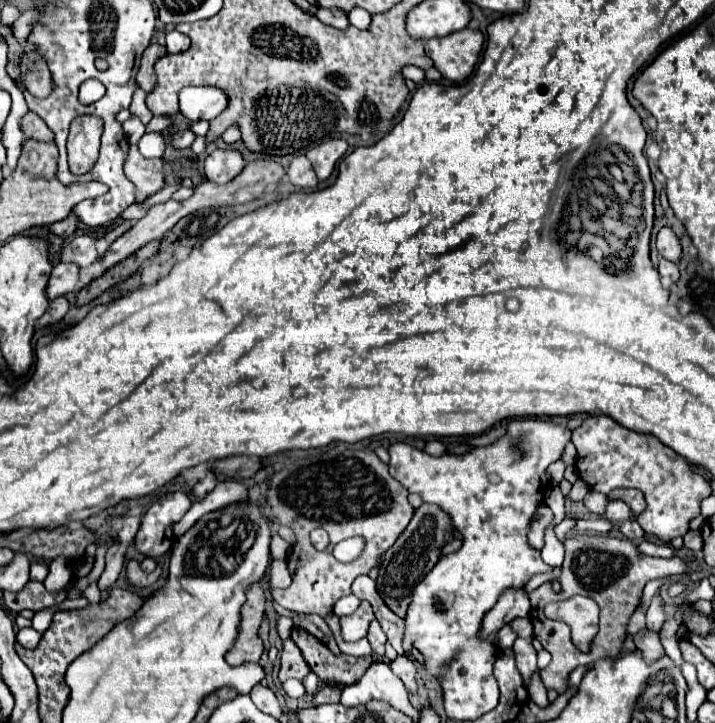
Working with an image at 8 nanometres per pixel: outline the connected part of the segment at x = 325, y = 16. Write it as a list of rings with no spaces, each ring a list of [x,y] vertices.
[[[318,8],[318,10],[316,10],[316,18],[318,18],[320,22],[324,22],[324,24],[330,24],[330,26],[338,28],[338,30],[346,28],[349,24],[346,14],[340,12],[340,10],[336,10],[336,8]]]

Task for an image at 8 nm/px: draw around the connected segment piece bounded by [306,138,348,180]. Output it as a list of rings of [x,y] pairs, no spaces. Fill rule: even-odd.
[[[330,138],[306,152],[318,180],[326,180],[332,174],[336,162],[346,154],[346,150],[348,150],[348,142],[344,138]]]

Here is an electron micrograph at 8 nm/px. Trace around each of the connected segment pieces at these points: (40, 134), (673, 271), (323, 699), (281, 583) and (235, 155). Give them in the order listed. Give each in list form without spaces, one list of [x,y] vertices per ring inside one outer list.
[[[28,112],[24,116],[22,132],[24,132],[26,138],[36,138],[36,140],[44,140],[44,142],[52,142],[54,140],[54,132],[34,112]]]
[[[662,258],[662,260],[660,260],[660,264],[658,264],[658,270],[660,270],[660,274],[662,274],[662,276],[670,276],[670,278],[672,278],[672,282],[676,282],[676,280],[680,278],[678,266],[676,266],[674,262],[666,260],[666,258]]]
[[[322,686],[312,702],[318,706],[318,704],[326,704],[326,702],[338,702],[338,698],[340,698],[340,688],[336,688],[336,686]]]
[[[272,560],[270,564],[270,586],[272,588],[288,588],[290,572],[284,560]]]
[[[224,148],[224,150],[214,150],[210,156],[204,160],[204,174],[210,182],[216,184],[226,184],[230,182],[242,168],[246,166],[244,156],[234,150],[234,148]]]

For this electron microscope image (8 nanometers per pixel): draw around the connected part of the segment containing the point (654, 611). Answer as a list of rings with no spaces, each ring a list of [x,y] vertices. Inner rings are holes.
[[[654,596],[652,604],[648,608],[648,614],[646,614],[646,628],[660,632],[662,624],[664,624],[664,602],[660,596]]]

